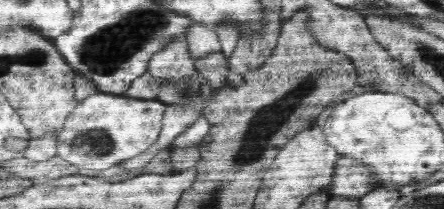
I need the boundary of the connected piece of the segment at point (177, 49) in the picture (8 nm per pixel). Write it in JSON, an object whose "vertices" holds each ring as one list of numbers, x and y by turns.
{"vertices":[[183,39,167,43,149,59,148,72,159,82,175,77,189,77,196,71]]}

